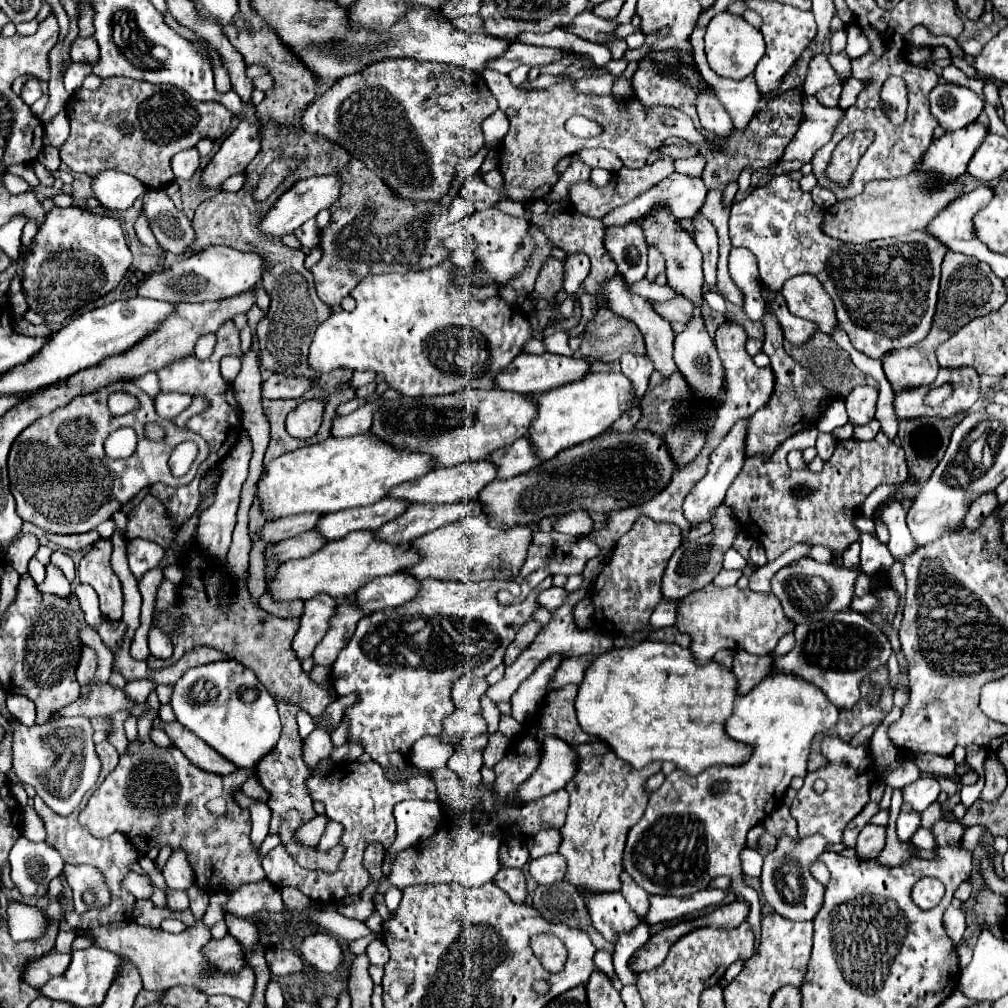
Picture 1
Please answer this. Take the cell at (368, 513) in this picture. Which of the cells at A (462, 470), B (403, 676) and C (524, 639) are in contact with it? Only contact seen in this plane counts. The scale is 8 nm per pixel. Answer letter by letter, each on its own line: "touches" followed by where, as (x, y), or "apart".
A: touches (400, 499)
B: apart
C: apart

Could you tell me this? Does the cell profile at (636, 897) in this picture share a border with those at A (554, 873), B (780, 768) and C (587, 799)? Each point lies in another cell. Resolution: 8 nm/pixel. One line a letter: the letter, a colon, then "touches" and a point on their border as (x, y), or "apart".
A: apart
B: touches (636, 882)
C: touches (620, 880)

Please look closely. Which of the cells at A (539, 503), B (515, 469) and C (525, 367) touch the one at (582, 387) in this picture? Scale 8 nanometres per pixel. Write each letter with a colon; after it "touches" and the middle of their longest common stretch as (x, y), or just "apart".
A: touches (574, 445)
B: touches (533, 449)
C: touches (563, 384)

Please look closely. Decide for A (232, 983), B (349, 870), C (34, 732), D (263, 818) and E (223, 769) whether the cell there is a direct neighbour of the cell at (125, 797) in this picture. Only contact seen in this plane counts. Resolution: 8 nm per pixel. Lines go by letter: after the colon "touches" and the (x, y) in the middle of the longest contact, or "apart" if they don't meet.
A: touches (200, 888)
B: touches (263, 868)
C: touches (92, 789)
D: touches (251, 829)
E: touches (199, 767)

